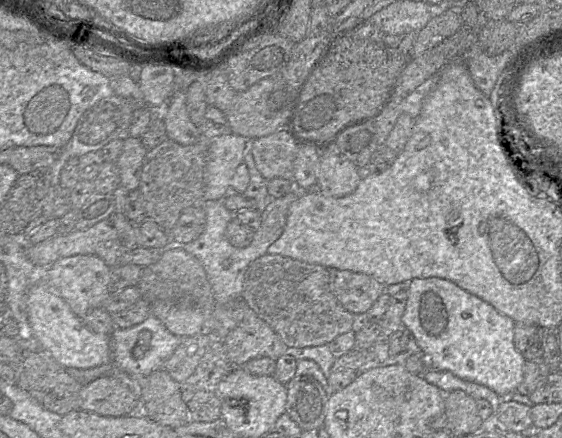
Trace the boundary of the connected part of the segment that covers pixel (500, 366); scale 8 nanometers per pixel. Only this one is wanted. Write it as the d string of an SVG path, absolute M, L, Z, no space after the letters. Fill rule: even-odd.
M430 277L413 279L407 283L407 301L402 316L402 327L411 332L421 353L435 370L450 372L460 379L483 385L502 398L515 393L522 382L526 360L514 345L515 322L452 281Z

